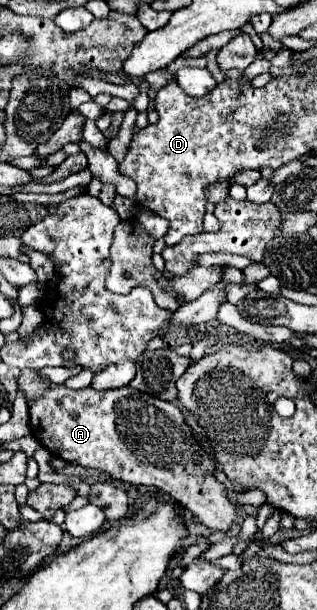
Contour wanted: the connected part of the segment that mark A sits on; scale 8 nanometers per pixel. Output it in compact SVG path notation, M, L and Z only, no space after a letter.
M50 384L42 398L28 400L28 408L32 436L54 456L70 464L102 470L134 486L164 490L206 528L230 530L236 506L226 498L224 484L212 478L212 456L198 446L174 404L130 386L116 390L72 390L66 384Z

